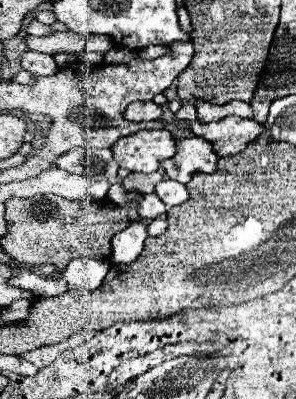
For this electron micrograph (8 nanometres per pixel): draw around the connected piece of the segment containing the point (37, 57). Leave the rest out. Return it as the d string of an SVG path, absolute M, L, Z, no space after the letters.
M24 52L20 58L20 64L24 70L36 74L36 76L50 76L58 72L58 66L50 54L42 52Z

